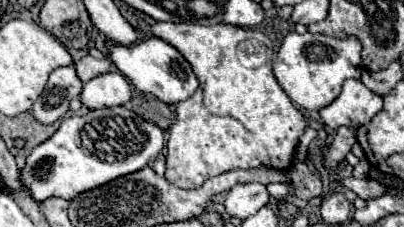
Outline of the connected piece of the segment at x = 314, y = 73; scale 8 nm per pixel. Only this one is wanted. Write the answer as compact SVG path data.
M288 33L274 61L274 77L296 105L308 111L322 109L338 97L338 93L342 91L342 83L346 79L360 77L362 73L360 51L362 45L356 37L336 39L336 37L312 35L312 33L304 33L304 35Z

